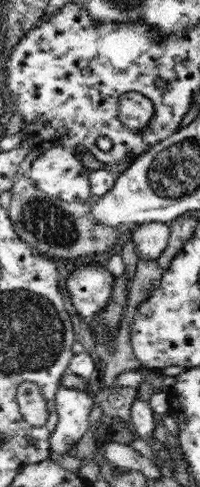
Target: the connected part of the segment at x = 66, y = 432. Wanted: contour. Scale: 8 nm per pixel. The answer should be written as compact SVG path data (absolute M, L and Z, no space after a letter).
M59 388L55 395L59 422L50 436L50 453L68 455L89 428L89 412L96 402L95 396L88 390Z

